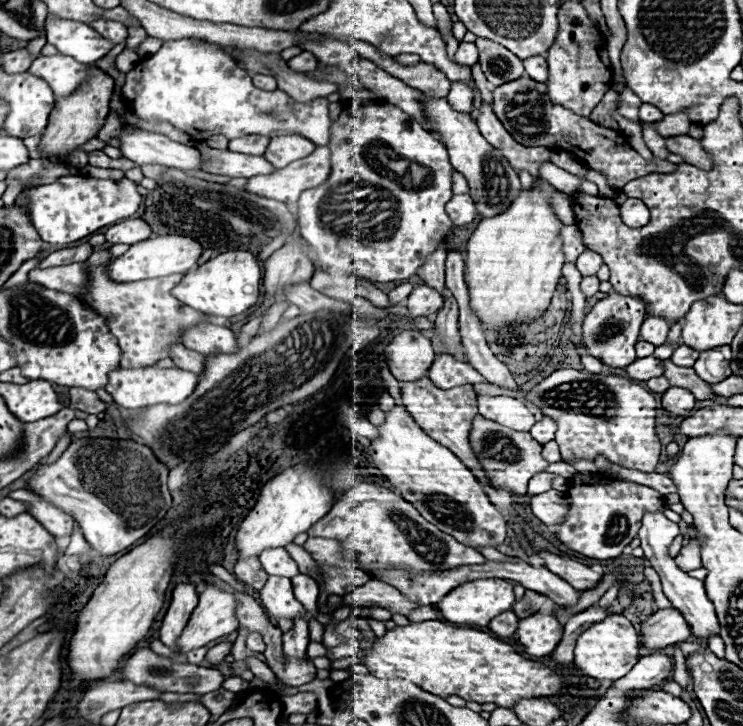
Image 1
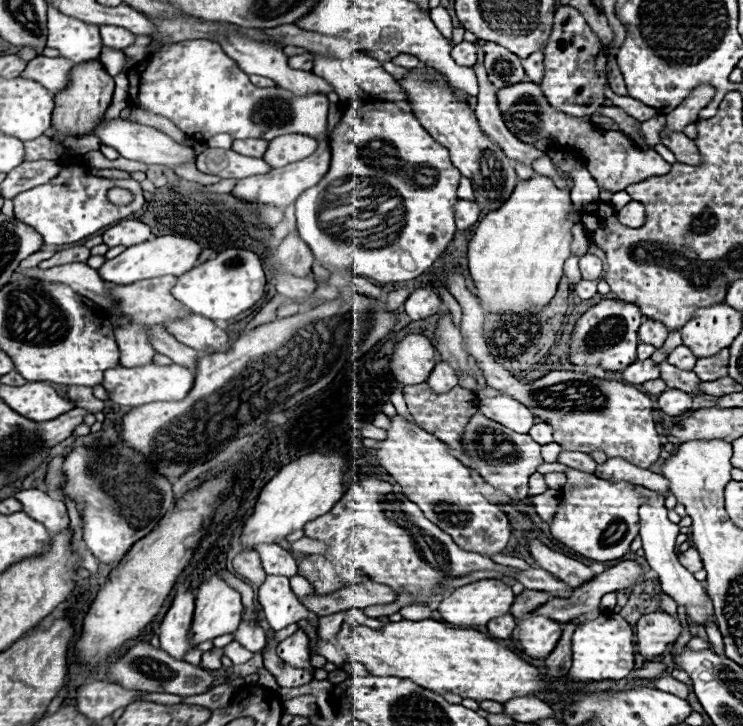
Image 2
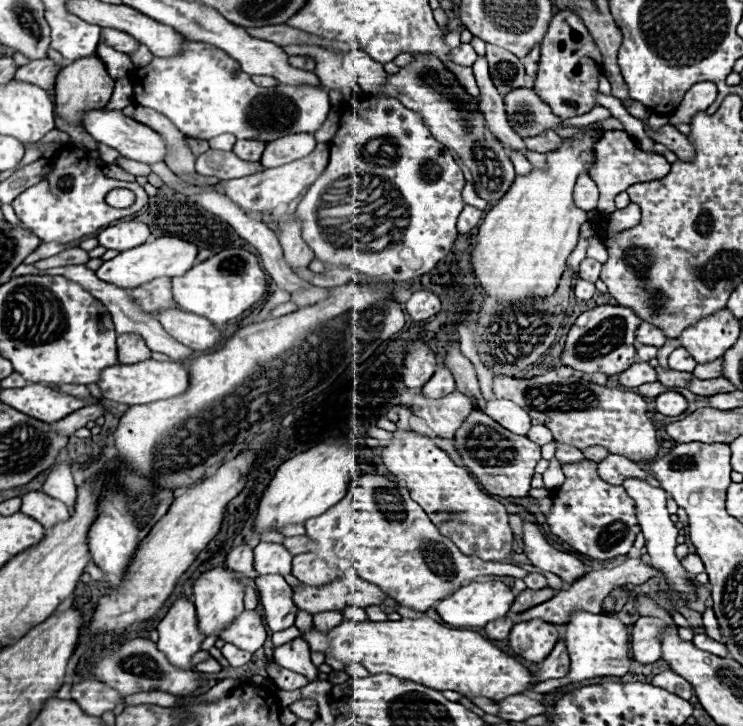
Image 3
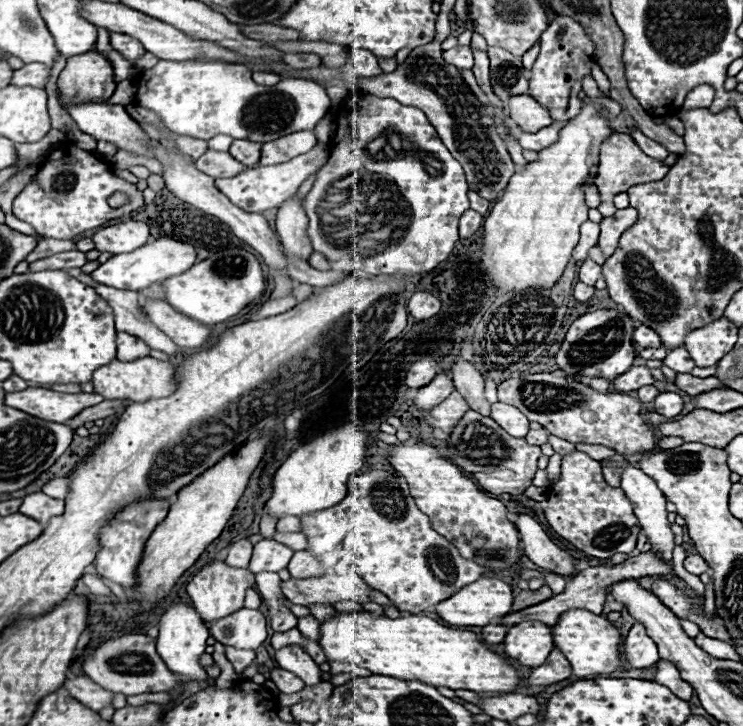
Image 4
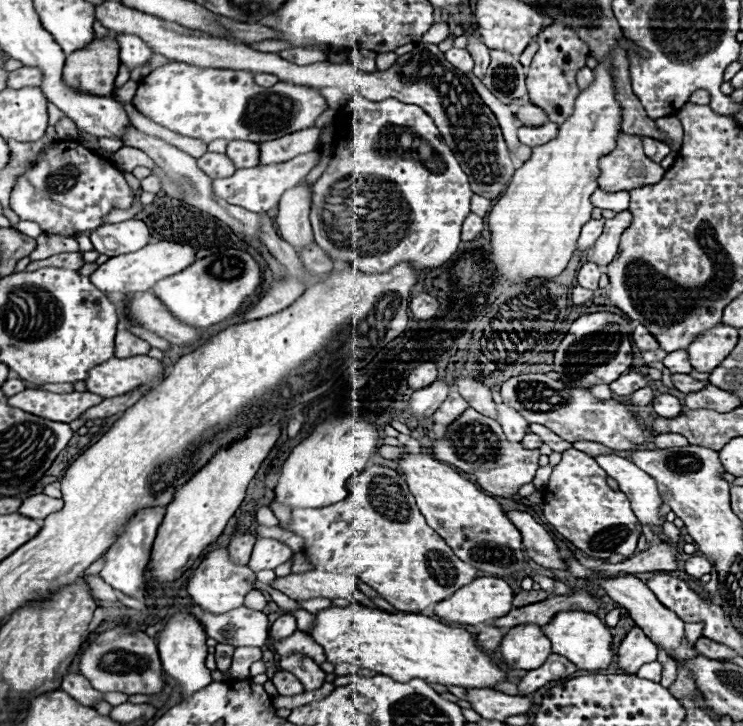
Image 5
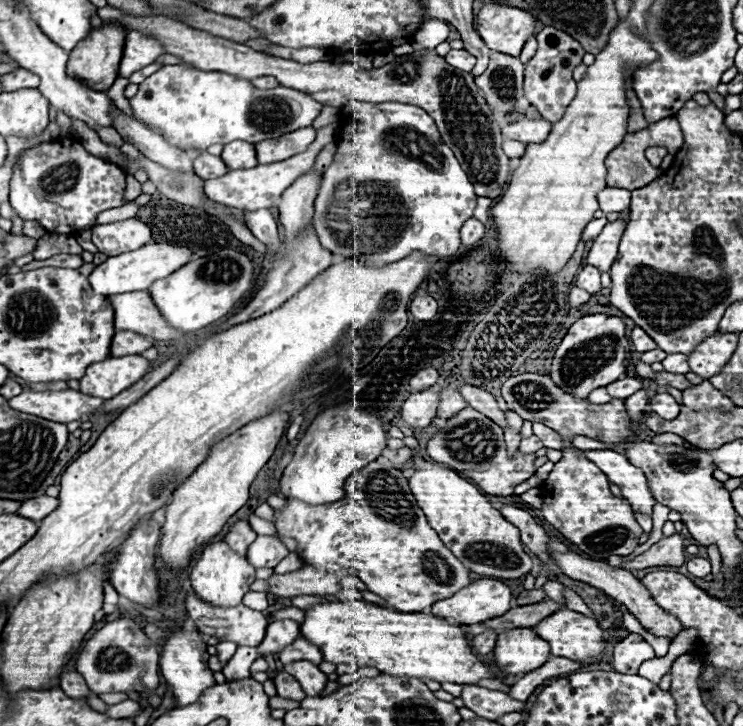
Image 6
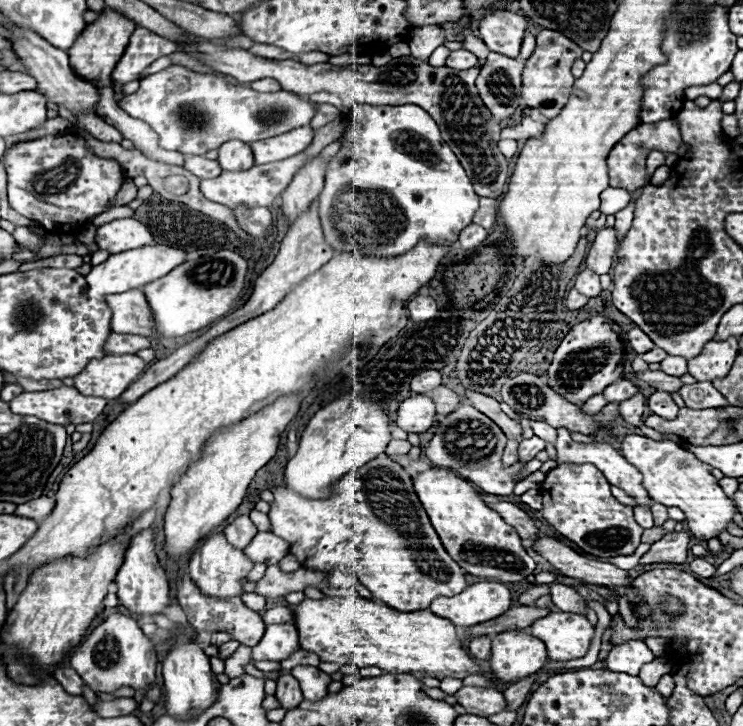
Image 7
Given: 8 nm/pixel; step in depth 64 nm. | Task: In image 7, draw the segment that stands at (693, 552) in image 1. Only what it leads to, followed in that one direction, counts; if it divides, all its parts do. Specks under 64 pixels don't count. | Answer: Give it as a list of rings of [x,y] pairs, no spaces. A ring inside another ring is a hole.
[[[696,558],[694,562],[690,562],[690,568],[692,568],[694,574],[704,576],[704,578],[710,578],[710,576],[716,574],[716,566],[712,566],[712,564],[710,564],[708,560],[704,560],[704,558]]]

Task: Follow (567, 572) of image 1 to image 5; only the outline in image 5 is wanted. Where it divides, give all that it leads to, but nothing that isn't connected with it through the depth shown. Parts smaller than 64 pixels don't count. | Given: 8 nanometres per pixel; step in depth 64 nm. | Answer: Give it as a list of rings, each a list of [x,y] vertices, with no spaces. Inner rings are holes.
[[[510,510],[508,518],[520,530],[522,544],[534,562],[544,568],[566,570],[564,558],[558,554],[558,548],[544,526],[540,526],[528,512],[522,510]]]

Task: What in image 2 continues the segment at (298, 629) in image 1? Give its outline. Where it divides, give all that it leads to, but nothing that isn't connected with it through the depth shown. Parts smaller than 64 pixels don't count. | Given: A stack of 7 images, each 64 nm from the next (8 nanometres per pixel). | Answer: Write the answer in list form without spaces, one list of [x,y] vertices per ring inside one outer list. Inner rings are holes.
[[[298,630],[294,636],[286,638],[284,642],[278,644],[276,654],[282,658],[284,664],[294,666],[294,668],[304,668],[308,672],[314,672],[310,664],[310,646],[308,646],[308,636]]]

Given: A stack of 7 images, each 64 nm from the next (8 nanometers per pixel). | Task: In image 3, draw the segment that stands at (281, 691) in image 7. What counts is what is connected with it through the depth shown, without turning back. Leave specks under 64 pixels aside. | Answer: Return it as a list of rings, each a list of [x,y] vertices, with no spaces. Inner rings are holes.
[[[270,660],[268,664],[268,676],[274,680],[274,684],[280,688],[280,690],[298,690],[302,686],[308,684],[308,680],[296,672],[290,672],[290,670],[284,670],[282,666],[278,666],[274,660]]]

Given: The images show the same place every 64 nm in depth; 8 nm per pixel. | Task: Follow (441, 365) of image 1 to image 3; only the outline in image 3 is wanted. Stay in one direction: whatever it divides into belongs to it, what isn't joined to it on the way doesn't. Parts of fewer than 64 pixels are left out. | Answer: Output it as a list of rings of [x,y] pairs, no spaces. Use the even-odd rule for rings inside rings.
[[[438,368],[434,376],[422,386],[424,398],[444,398],[444,394],[450,394],[452,390],[456,390],[456,384],[448,368]]]

